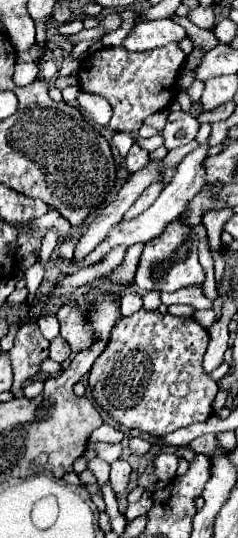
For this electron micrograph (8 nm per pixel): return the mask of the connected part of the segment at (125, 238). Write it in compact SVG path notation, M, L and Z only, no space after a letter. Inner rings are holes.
M202 124L200 130L198 130L198 136L196 136L198 148L194 148L194 152L190 152L190 154L186 154L186 156L182 158L182 162L180 162L178 168L176 168L174 178L172 178L170 184L162 190L162 194L158 196L158 200L156 200L146 212L142 212L138 218L114 226L114 228L110 230L110 234L106 236L106 240L100 242L100 244L84 258L84 262L82 262L78 268L74 268L72 262L64 262L64 260L60 258L58 264L56 264L56 266L60 268L60 272L62 272L62 274L74 274L76 270L80 270L80 268L84 268L84 266L90 266L90 264L102 260L102 258L104 258L114 246L118 246L118 244L132 246L132 244L136 244L136 242L148 242L148 240L156 238L172 220L176 220L176 218L188 208L188 200L192 200L192 196L196 196L196 192L200 192L200 186L204 186L204 160L208 158L208 148L210 148L210 146L208 146L208 138L210 138L210 124Z

